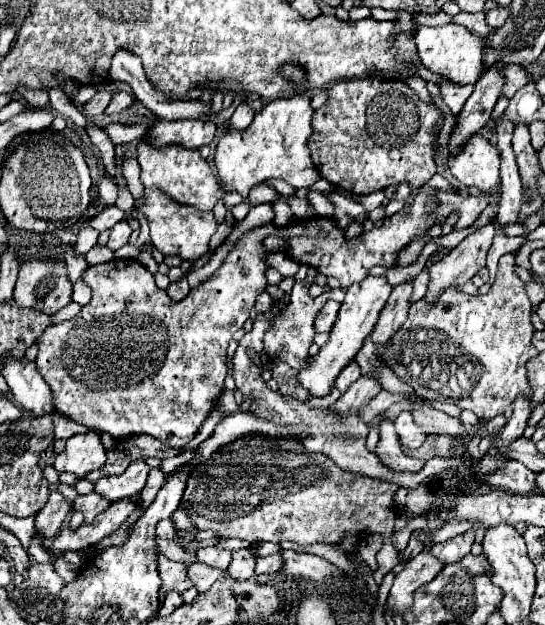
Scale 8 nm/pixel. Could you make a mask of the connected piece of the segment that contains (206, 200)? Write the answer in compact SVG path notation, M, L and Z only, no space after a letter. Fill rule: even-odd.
M146 140L138 144L138 164L142 168L140 180L146 190L158 188L164 194L170 194L178 204L194 206L198 210L212 210L214 204L224 198L224 190L220 188L220 182L210 170L210 164L200 156L198 150L188 150L182 146L164 146L156 150Z

